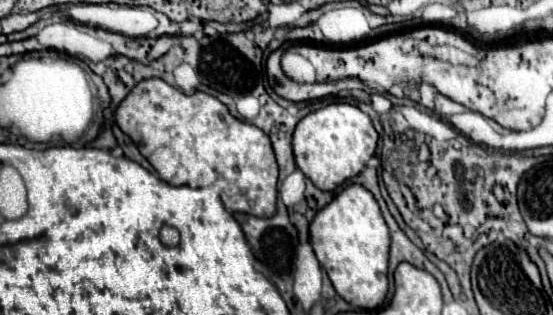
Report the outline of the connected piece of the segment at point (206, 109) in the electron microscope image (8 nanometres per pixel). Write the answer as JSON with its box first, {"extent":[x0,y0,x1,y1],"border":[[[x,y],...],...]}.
{"extent":[116,78,278,218],"border":[[[150,78],[138,82],[124,98],[124,102],[116,110],[116,122],[122,132],[126,132],[134,140],[140,154],[154,166],[164,182],[172,186],[194,184],[196,174],[202,174],[212,180],[212,190],[220,194],[224,206],[230,212],[246,212],[260,218],[270,218],[276,212],[278,164],[272,142],[268,142],[268,136],[254,124],[242,122],[232,116],[218,98],[206,92],[194,92],[188,96],[160,78]]]}

